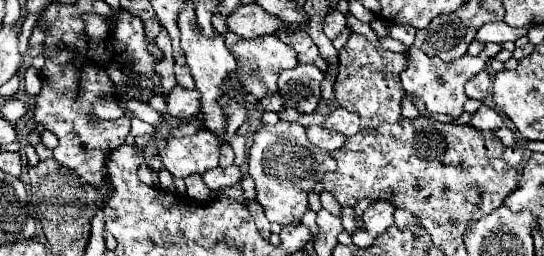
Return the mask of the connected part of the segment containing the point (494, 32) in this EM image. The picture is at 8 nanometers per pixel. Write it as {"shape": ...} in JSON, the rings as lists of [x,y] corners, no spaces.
{"shape":[[[492,22],[492,24],[486,24],[478,30],[476,34],[476,40],[478,42],[506,42],[506,40],[518,40],[522,36],[528,34],[528,28],[506,28],[504,22]]]}

